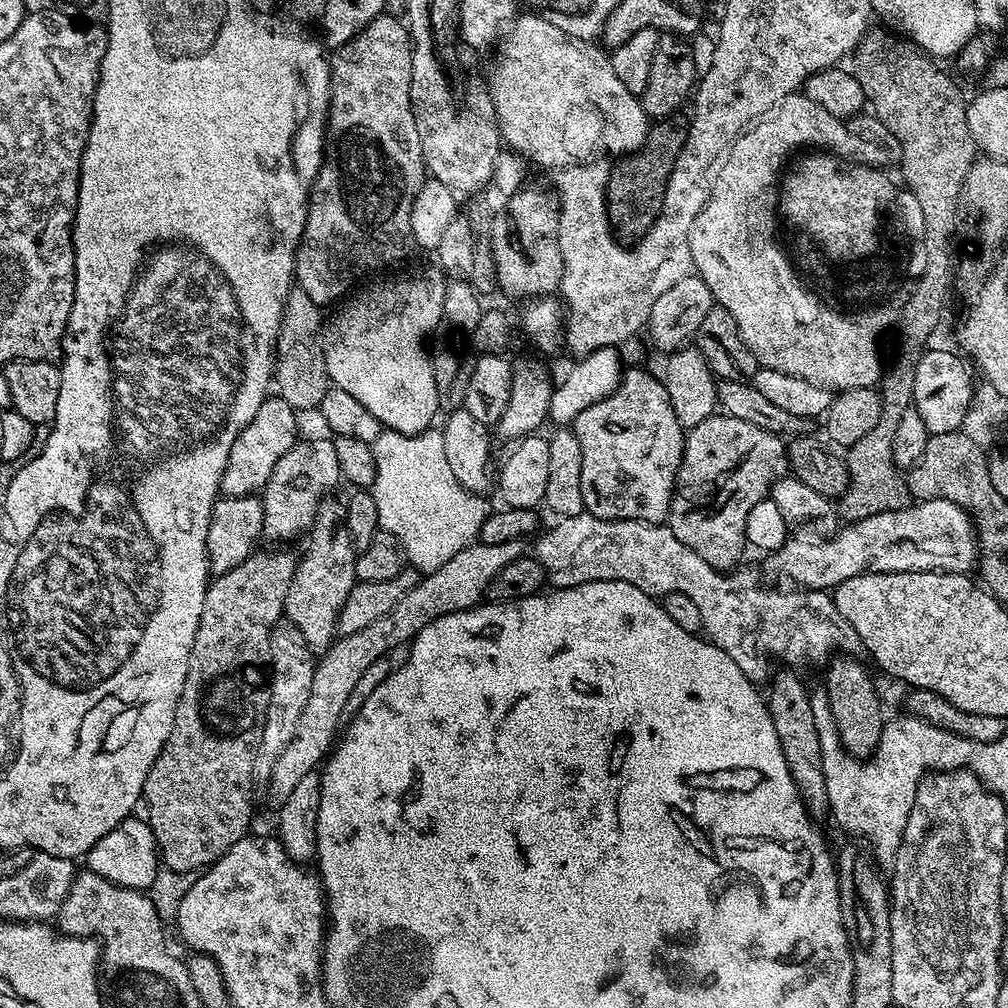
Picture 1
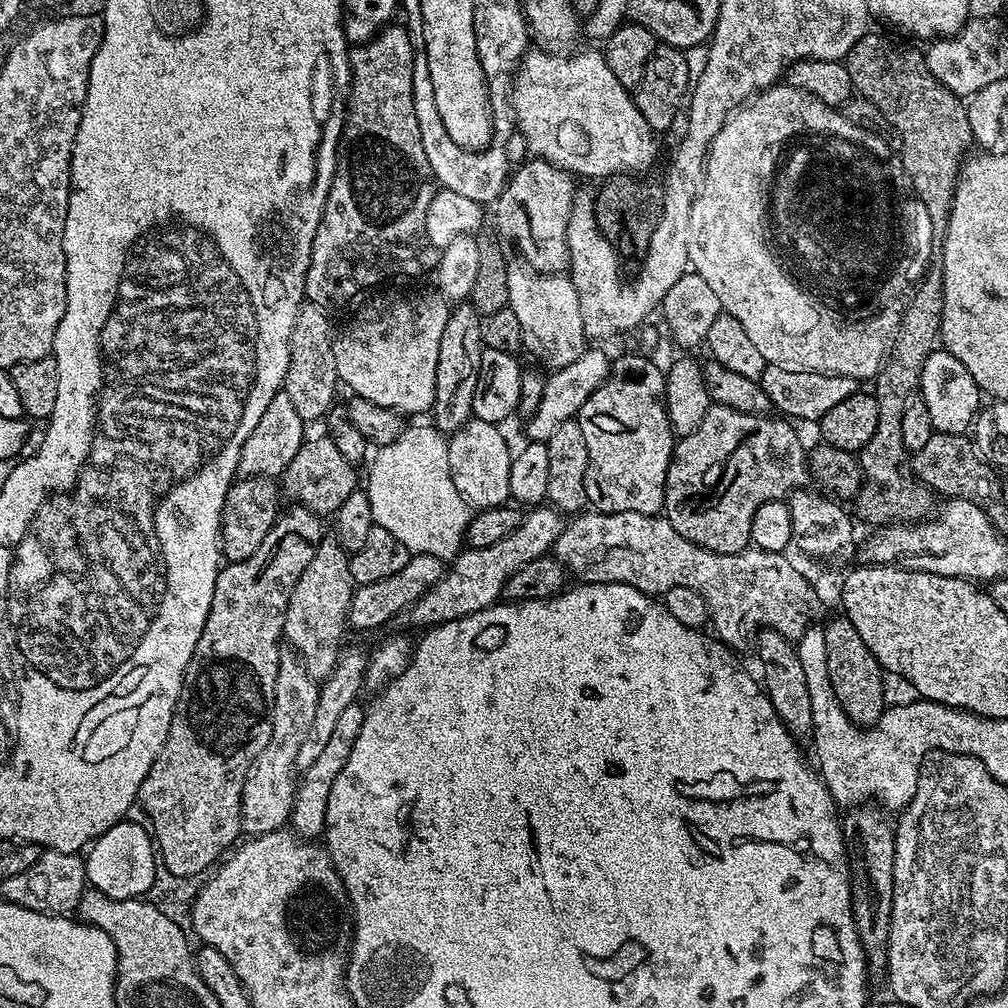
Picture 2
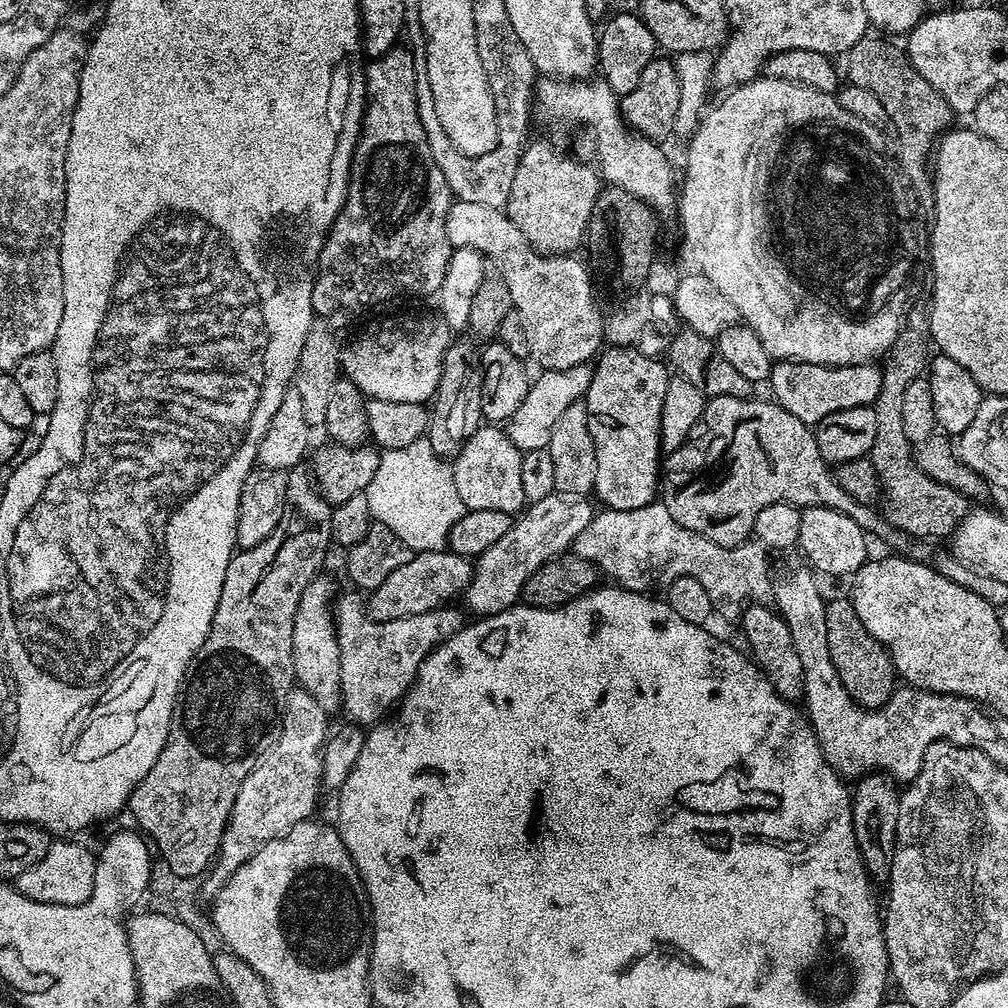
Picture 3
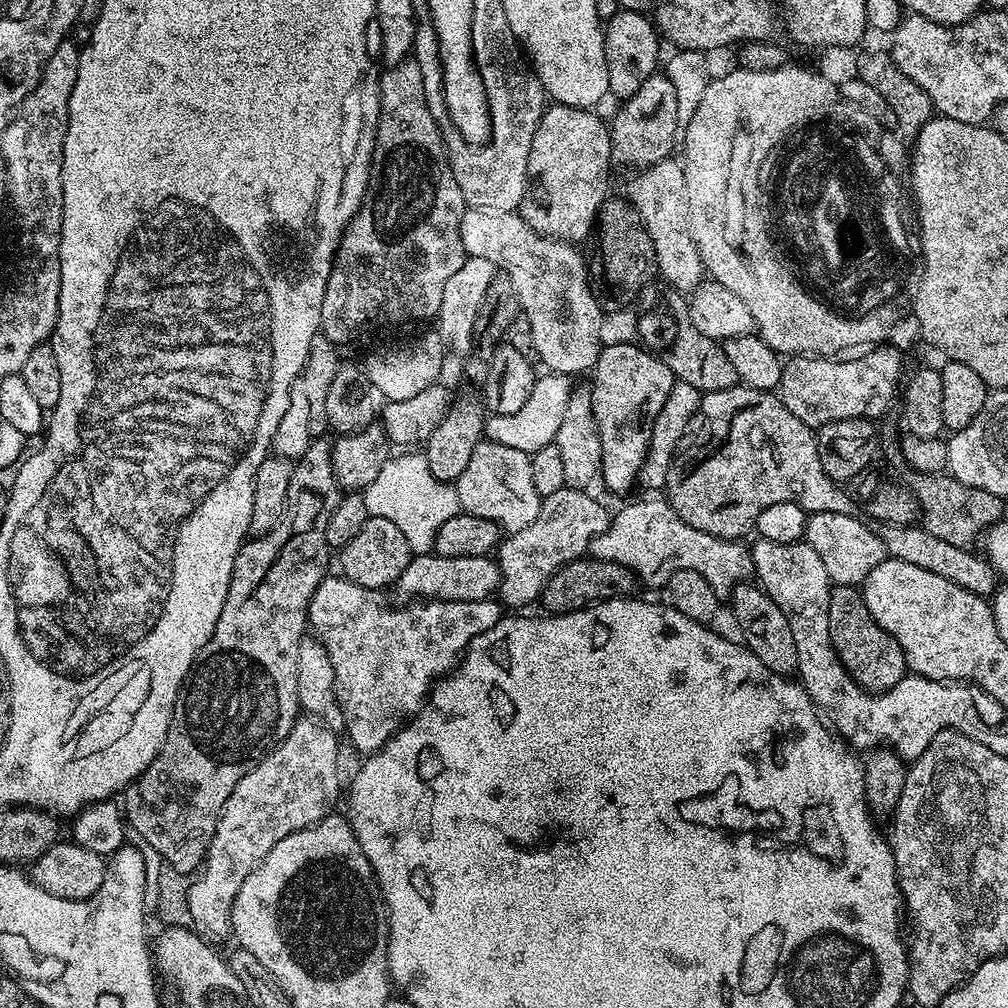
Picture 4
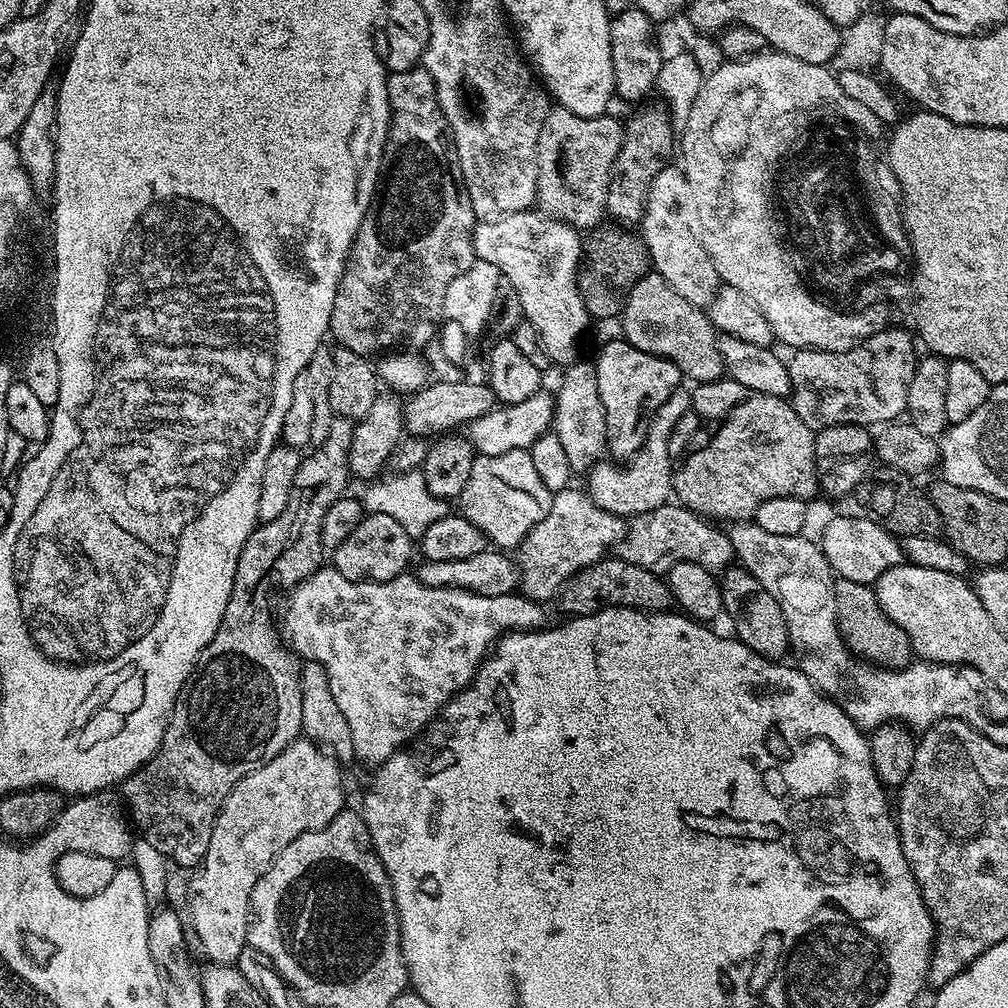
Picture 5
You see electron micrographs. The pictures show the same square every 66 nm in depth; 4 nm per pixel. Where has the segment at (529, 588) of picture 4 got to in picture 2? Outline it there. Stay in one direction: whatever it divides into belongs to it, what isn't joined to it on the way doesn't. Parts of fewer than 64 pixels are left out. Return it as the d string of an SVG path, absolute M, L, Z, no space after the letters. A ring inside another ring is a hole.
M536 506L525 515L522 523L514 531L506 534L506 538L502 538L502 542L494 542L494 546L481 548L465 547L447 565L443 578L434 582L434 586L430 586L426 594L418 598L418 602L414 602L400 613L399 623L427 630L435 628L437 624L445 624L474 614L483 608L492 607L503 597L510 574L522 570L526 562L534 562L534 558L547 556L553 551L565 523L565 517L557 509L551 506Z

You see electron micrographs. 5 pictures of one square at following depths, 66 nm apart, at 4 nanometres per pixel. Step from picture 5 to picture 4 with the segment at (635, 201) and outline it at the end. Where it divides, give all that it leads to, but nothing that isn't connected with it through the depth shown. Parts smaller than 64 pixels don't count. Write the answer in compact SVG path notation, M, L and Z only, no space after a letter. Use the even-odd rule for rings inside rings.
M653 74L642 82L642 86L630 98L619 105L616 117L610 120L610 131L612 133L612 162L613 165L621 164L624 168L631 170L652 170L656 165L665 163L672 152L672 147L677 147L678 137L682 132L680 115L678 114L678 94L674 91L674 82L666 74Z

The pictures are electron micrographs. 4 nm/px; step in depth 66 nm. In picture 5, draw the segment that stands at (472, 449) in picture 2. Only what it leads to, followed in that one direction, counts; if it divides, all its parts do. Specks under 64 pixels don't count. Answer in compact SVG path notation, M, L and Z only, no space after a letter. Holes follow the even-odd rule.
M523 448L497 456L477 455L474 466L470 466L466 490L462 490L458 497L458 505L462 515L474 522L478 530L482 530L489 545L500 550L516 550L530 530L538 526L542 518L546 518L546 510L550 510L553 495L538 478L529 449Z

